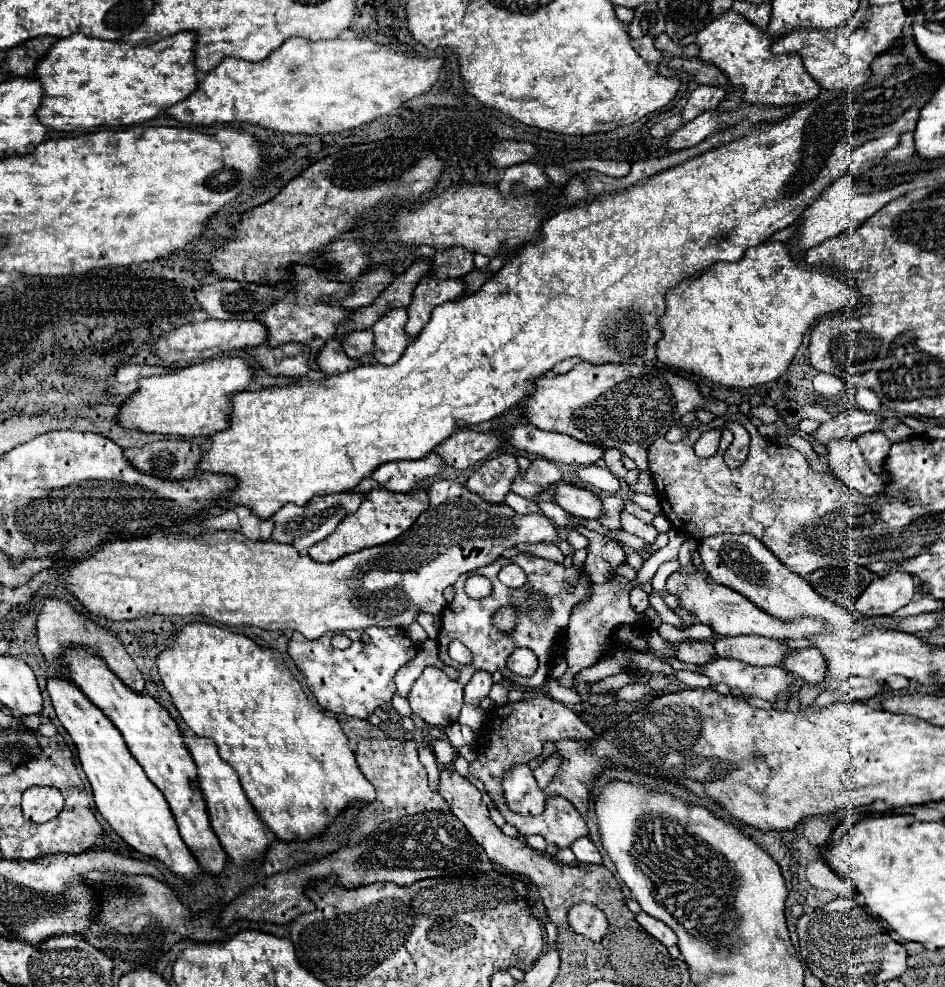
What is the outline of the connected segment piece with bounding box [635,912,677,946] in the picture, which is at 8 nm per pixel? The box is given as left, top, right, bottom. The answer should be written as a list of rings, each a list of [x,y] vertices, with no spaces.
[[[639,912],[639,914],[635,916],[635,920],[637,920],[653,938],[657,938],[663,946],[673,946],[673,944],[677,944],[677,936],[675,936],[673,930],[671,930],[667,924],[663,924],[661,920],[651,918],[651,916],[645,914],[645,912]]]

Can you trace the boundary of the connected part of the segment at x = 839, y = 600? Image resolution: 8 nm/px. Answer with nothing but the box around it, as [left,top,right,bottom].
[809,566,875,610]

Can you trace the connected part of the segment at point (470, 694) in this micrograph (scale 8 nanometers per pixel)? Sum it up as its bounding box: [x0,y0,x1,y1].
[463,670,493,706]

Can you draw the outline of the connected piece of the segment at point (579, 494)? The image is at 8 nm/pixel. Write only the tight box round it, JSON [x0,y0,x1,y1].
[543,482,603,520]

